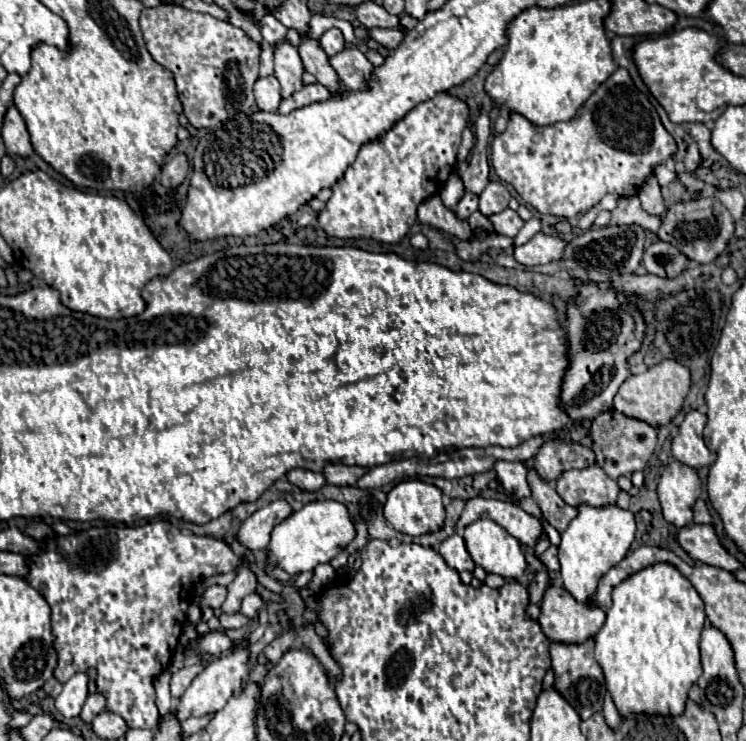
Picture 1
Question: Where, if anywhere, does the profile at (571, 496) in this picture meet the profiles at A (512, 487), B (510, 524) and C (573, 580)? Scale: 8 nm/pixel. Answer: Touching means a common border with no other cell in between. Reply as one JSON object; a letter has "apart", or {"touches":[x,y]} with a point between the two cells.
{"A":"apart","B":"apart","C":{"touches":[595,505]}}

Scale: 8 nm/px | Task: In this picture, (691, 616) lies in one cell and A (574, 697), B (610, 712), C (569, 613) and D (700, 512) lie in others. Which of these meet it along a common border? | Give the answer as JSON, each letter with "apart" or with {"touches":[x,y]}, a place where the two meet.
{"A":{"touches":[599,665]},"B":{"touches":[614,703]},"C":{"touches":[603,624]},"D":"apart"}

